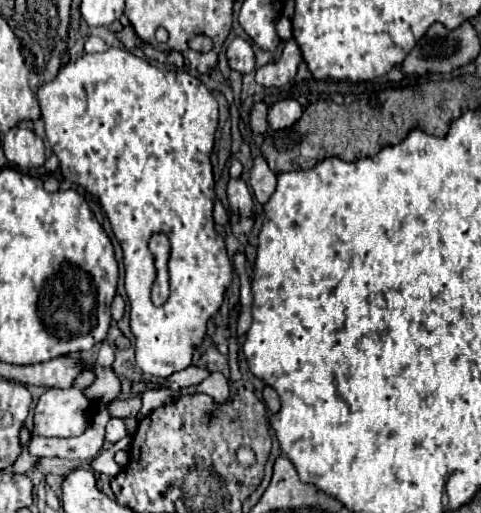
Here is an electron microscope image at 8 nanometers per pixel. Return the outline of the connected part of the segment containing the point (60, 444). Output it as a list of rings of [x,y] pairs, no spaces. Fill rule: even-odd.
[[[99,406],[91,424],[87,426],[87,430],[81,436],[75,436],[75,438],[33,438],[27,446],[27,450],[31,456],[37,456],[37,458],[59,456],[59,458],[67,458],[67,460],[93,460],[103,446],[105,424],[109,422],[109,418],[111,416],[105,410],[105,406]]]

